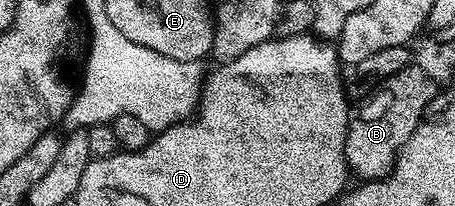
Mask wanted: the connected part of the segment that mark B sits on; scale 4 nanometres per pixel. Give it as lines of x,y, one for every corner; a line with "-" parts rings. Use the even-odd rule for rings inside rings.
412,66
401,70
397,74
393,74
387,80
380,80
366,96
363,97
359,108
354,109
353,115
347,122
347,133
345,134
345,158
347,159
347,167
352,173
355,172
360,177
360,181
381,180
386,177
391,168
395,164
397,154
401,150
401,146
405,146
405,142
409,142
409,138
413,134
413,130
417,130
420,124
424,123
425,115
431,103
432,96
437,91
436,81
429,79
417,66

